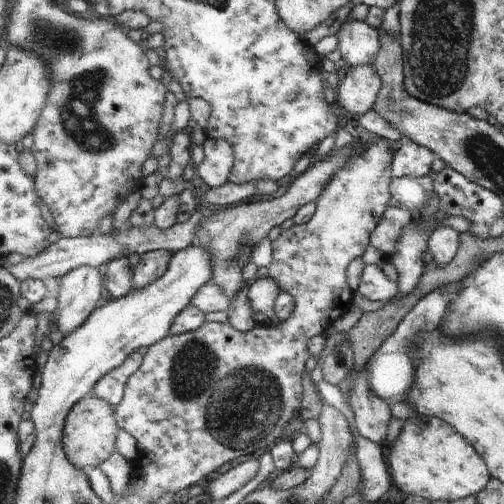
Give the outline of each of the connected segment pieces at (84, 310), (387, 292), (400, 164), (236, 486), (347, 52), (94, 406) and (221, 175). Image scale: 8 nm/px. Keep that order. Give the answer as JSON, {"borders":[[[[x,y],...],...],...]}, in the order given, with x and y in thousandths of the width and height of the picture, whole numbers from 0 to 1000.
{"borders":[[[[165,528],[121,552],[109,639],[101,651],[135,667],[161,653],[196,611],[208,567],[206,534]]],[[[728,526],[718,540],[718,556],[704,569],[720,589],[768,603],[790,587],[788,556],[772,556],[754,528]]],[[[798,284],[780,306],[780,351],[851,351],[859,343],[859,321],[867,308],[835,286]]],[[[502,905],[484,919],[458,929],[435,948],[405,960],[407,980],[415,984],[413,992],[425,992],[435,998],[440,990],[458,984],[462,976],[478,972],[494,952],[502,952],[518,933],[518,917]]],[[[687,34],[667,65],[679,119],[696,131],[742,131],[742,115],[756,99],[756,67],[724,40]]],[[[187,782],[153,802],[131,835],[127,851],[127,893],[139,917],[161,933],[198,927],[232,899],[232,845],[230,813],[220,802],[192,792]]],[[[415,274],[401,288],[405,315],[395,327],[397,353],[417,375],[442,371],[456,359],[458,337],[464,337],[464,294],[446,278]]]]}

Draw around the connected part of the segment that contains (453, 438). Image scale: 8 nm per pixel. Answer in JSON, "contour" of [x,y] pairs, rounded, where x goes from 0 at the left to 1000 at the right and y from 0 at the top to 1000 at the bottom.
{"contour":[[[817,821],[792,869],[780,881],[768,881],[766,891],[766,919],[780,960],[808,984],[895,998],[964,972],[978,948],[950,897],[895,841],[871,829]]]}

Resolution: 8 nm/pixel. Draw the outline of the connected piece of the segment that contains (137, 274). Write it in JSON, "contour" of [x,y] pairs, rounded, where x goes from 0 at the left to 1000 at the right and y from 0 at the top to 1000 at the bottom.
{"contour":[[[312,496],[280,508],[266,536],[266,571],[280,577],[317,556],[337,532],[343,504],[331,496]]]}

